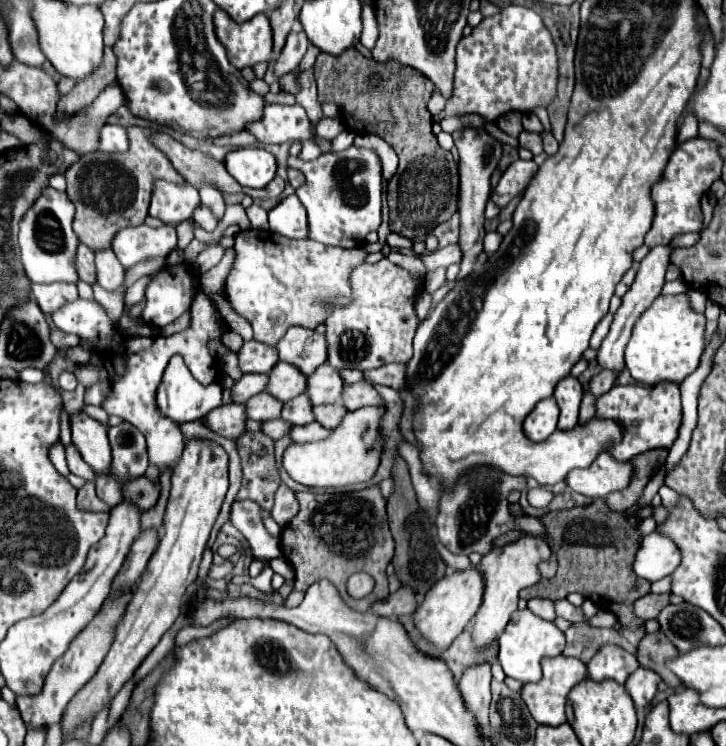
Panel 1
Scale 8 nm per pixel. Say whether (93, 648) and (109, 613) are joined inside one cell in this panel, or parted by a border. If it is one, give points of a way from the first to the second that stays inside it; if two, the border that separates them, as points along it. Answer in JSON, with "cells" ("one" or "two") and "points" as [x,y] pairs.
{"cells":"one","points":[[103,631]]}

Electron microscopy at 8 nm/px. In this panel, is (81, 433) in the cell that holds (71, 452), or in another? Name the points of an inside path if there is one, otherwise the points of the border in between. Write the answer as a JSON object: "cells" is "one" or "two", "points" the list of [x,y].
{"cells":"two","points":[[72,441],[74,441],[78,452],[82,455],[84,462],[92,468],[97,477]]}

